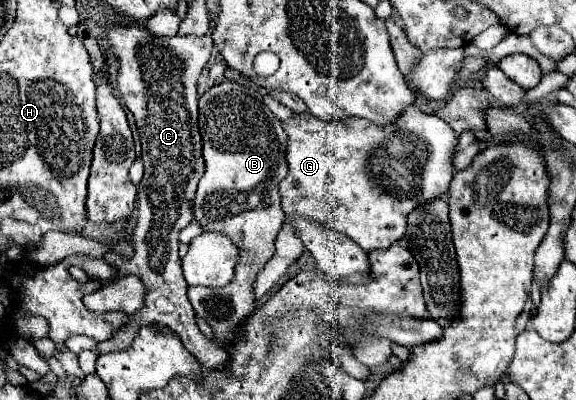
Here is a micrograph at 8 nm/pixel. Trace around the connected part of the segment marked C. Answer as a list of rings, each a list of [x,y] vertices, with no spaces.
[[[134,24],[134,26],[108,26],[108,34],[106,34],[112,52],[118,56],[120,60],[120,72],[118,72],[118,90],[120,96],[124,100],[124,104],[128,106],[128,110],[134,114],[136,118],[136,126],[138,126],[138,134],[142,140],[142,162],[144,162],[144,178],[138,184],[138,222],[136,228],[132,232],[132,242],[136,248],[136,254],[124,262],[122,266],[118,264],[118,268],[122,270],[122,274],[134,274],[138,276],[144,284],[146,284],[146,296],[144,296],[144,308],[140,308],[134,314],[134,320],[120,328],[116,332],[114,338],[104,340],[98,344],[98,352],[110,352],[110,350],[120,350],[126,348],[134,334],[140,330],[140,326],[150,326],[150,324],[164,324],[170,330],[174,330],[182,344],[186,346],[188,352],[192,352],[196,356],[196,360],[204,366],[204,368],[226,368],[230,354],[226,352],[224,344],[218,340],[210,340],[206,338],[194,320],[194,308],[188,302],[186,290],[188,284],[182,276],[182,260],[178,256],[178,232],[188,226],[194,220],[194,212],[192,212],[192,204],[194,204],[194,196],[196,196],[196,186],[204,174],[204,158],[202,158],[202,138],[198,132],[198,92],[196,92],[196,84],[200,78],[202,68],[206,66],[206,62],[212,56],[212,36],[170,36],[170,38],[160,38],[160,36],[152,36],[148,30],[144,30],[142,26]]]

